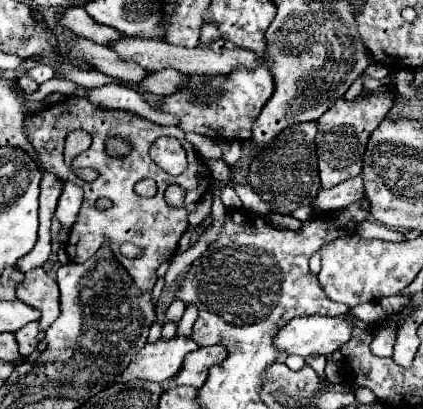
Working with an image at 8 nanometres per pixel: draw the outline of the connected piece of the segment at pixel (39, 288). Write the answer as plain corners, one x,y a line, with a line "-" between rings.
42,267
25,274
17,286
17,298
41,312
39,330
47,330
59,316
59,286

